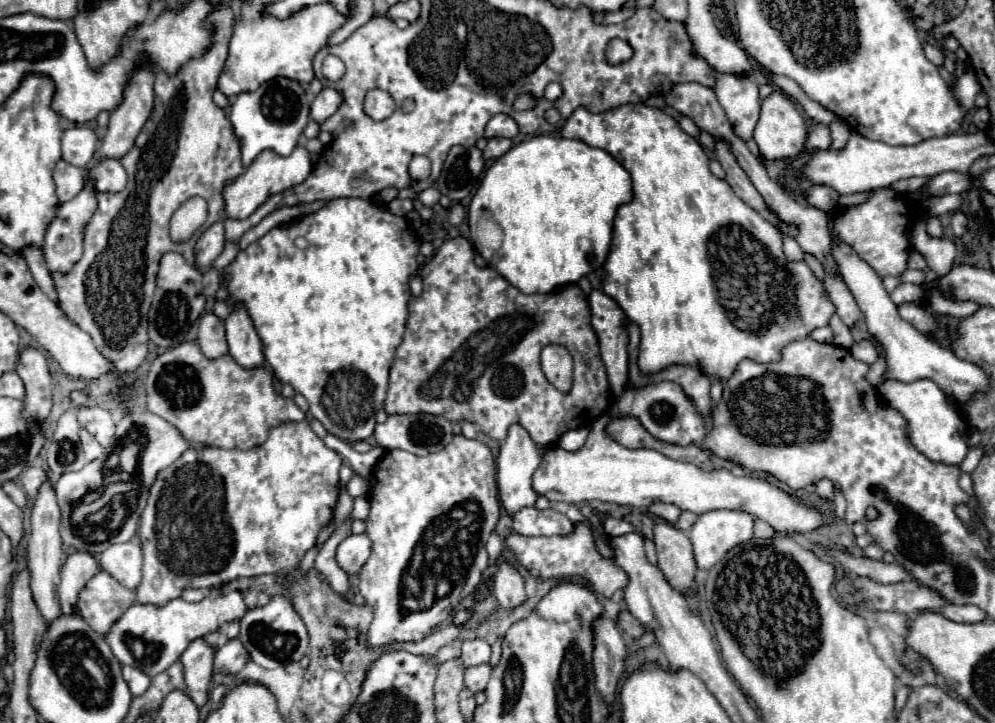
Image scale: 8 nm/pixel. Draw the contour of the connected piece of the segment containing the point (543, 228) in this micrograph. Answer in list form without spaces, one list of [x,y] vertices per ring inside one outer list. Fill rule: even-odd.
[[[534,136],[518,146],[512,146],[512,150],[494,160],[494,164],[486,170],[484,180],[468,208],[470,238],[476,242],[478,252],[488,260],[488,264],[496,268],[520,292],[554,292],[562,286],[578,284],[580,278],[588,276],[594,270],[590,254],[580,250],[578,240],[604,240],[606,224],[612,224],[616,210],[622,204],[628,204],[632,196],[634,192],[630,174],[608,152],[600,148],[590,148],[582,140],[568,140],[560,136]],[[484,214],[492,214],[494,222],[504,232],[502,246],[496,252],[484,248],[478,240],[478,222]]]

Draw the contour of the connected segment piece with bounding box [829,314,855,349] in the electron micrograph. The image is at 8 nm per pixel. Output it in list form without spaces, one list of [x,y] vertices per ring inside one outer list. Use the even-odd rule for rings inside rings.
[[[833,314],[829,322],[830,327],[834,332],[834,344],[842,348],[850,349],[855,343],[853,336],[847,327],[838,317],[837,314]]]

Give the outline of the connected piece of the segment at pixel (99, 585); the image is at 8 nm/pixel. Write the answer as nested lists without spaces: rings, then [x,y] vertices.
[[[98,570],[98,574],[86,582],[86,588],[78,592],[76,610],[98,634],[108,634],[114,620],[134,602],[136,594],[132,590],[122,588],[108,572]]]

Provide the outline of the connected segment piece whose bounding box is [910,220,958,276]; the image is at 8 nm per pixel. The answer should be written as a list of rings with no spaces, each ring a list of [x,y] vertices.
[[[918,220],[910,232],[910,244],[916,252],[920,252],[928,266],[938,272],[938,276],[944,276],[950,272],[954,260],[956,260],[956,246],[948,238],[932,238],[926,232],[926,220]]]

